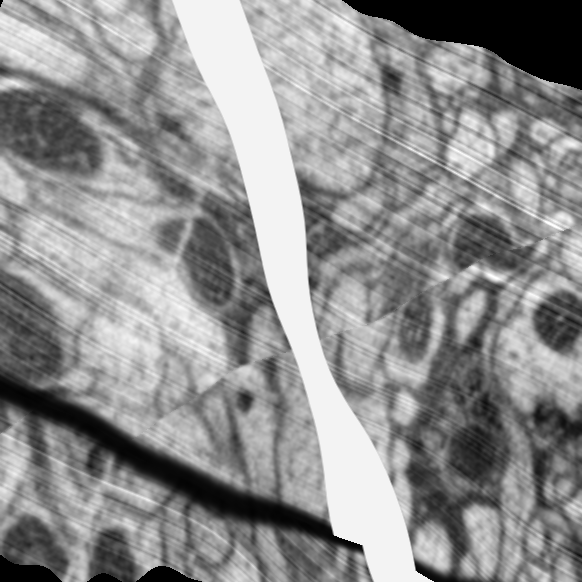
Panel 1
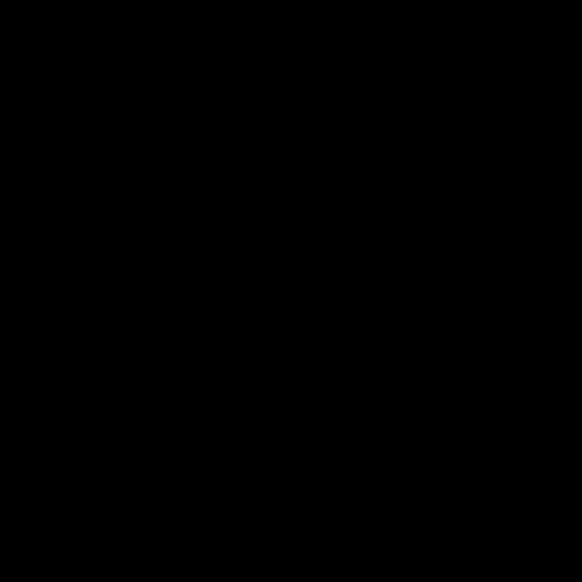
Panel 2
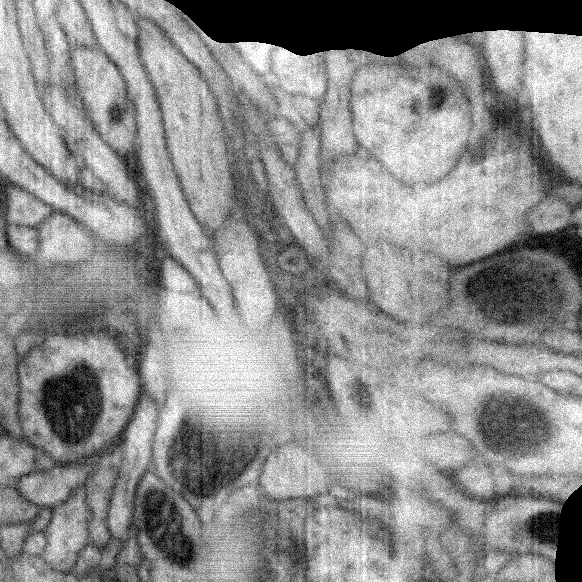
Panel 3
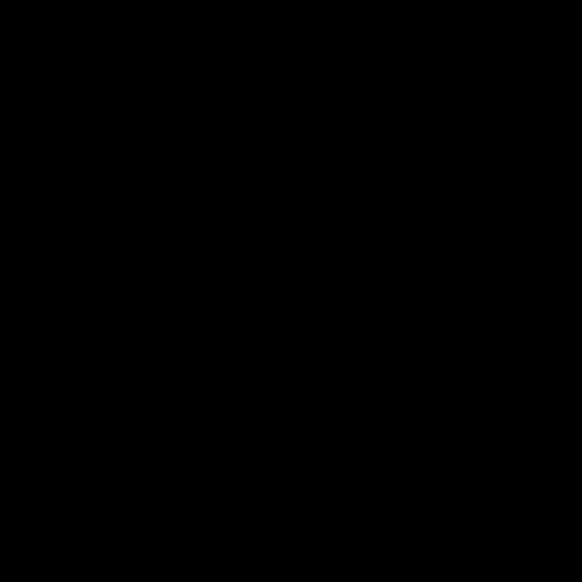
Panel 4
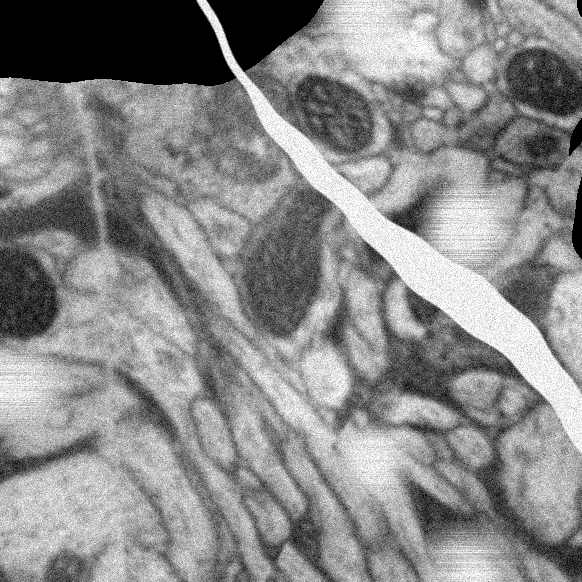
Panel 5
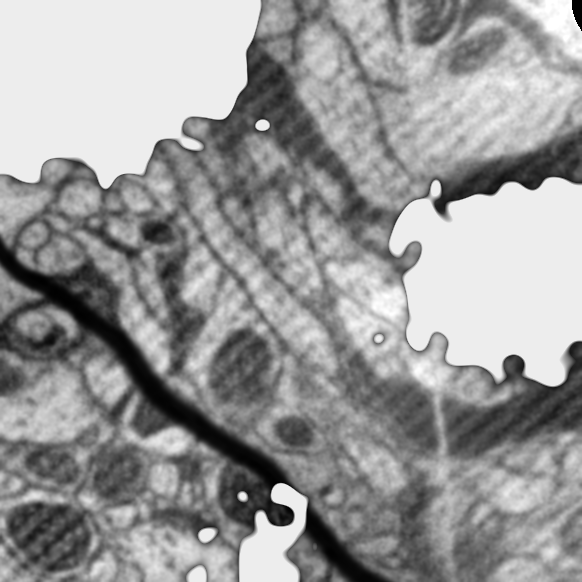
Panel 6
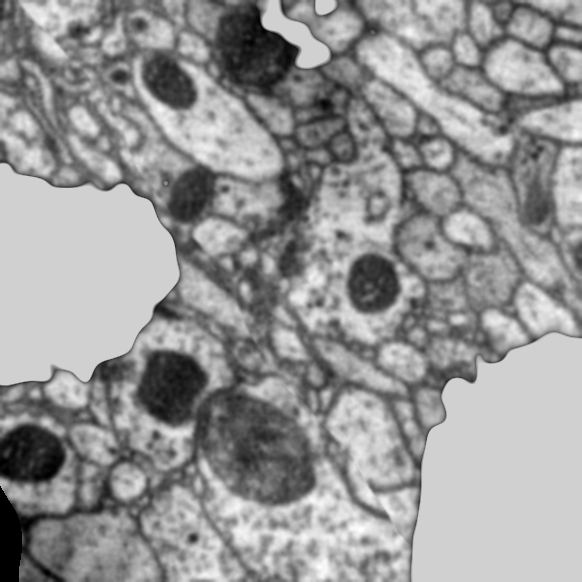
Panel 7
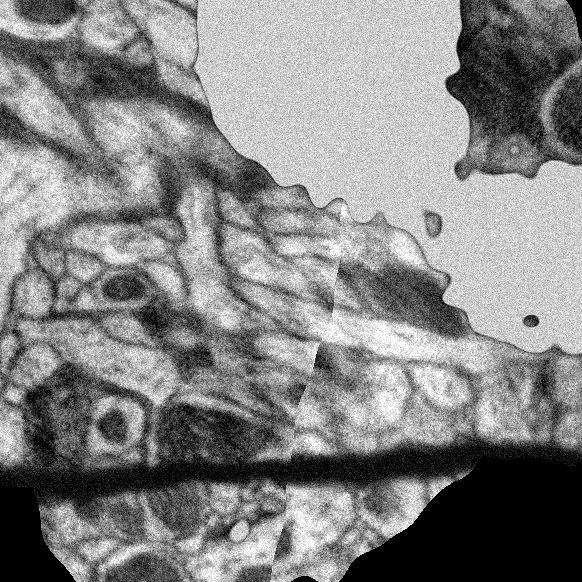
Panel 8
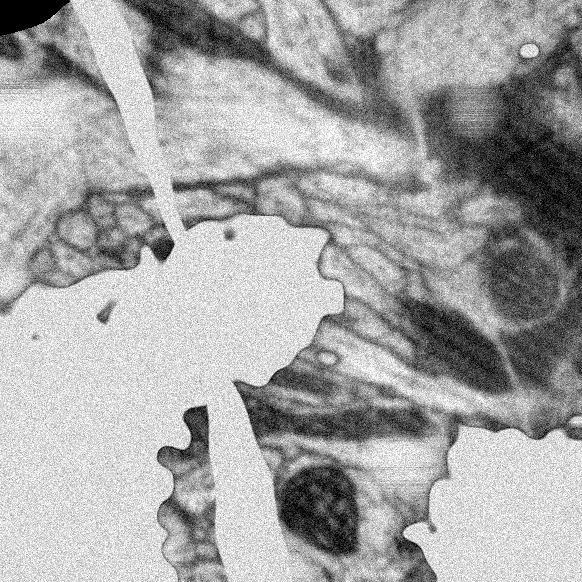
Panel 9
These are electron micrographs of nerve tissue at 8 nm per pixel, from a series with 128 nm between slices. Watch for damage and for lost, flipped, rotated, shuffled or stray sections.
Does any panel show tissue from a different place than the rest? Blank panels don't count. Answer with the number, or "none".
7

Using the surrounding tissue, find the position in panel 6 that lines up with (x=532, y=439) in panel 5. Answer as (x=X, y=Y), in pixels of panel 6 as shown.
(x=10, y=202)

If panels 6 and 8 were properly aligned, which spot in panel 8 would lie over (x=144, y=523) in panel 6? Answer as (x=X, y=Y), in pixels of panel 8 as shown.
(x=219, y=542)

